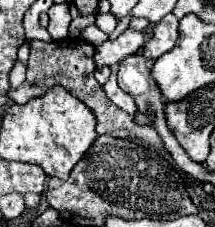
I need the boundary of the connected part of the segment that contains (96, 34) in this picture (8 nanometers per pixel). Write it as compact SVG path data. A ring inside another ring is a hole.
M89 26L87 30L83 30L83 40L93 42L93 44L103 44L107 40L107 36L97 26Z

